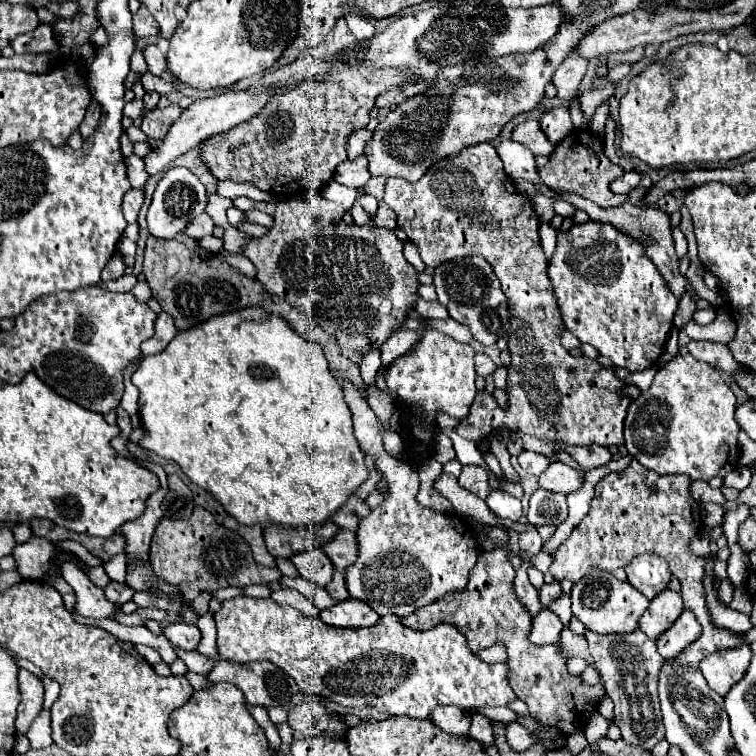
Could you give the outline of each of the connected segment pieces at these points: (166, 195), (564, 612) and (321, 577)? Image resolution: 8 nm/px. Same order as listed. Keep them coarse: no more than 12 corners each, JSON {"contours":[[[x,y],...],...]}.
{"contours":[[[169,169],[147,211],[149,233],[173,239],[205,211],[207,191]],[[561,593],[549,603],[565,625],[571,619],[571,595]],[[323,549],[291,557],[299,575],[317,587],[333,577]]]}

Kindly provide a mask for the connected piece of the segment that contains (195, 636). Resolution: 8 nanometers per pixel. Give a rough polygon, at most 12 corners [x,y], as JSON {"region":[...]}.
{"region":[[193,623],[167,625],[163,635],[181,649],[195,649],[201,631]]}

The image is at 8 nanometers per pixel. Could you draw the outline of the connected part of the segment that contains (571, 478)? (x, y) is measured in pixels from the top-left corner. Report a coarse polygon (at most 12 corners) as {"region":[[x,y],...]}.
{"region":[[551,463],[541,475],[545,489],[569,495],[583,483],[583,473],[565,463]]}

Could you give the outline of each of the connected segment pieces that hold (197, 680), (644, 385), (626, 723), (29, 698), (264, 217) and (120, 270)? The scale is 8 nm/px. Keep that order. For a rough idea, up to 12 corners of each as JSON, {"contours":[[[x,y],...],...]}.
{"contours":[[[189,671],[185,677],[195,691],[211,687],[207,675]],[[657,367],[639,375],[627,375],[622,380],[637,385],[641,391],[647,391]],[[641,629],[599,635],[589,653],[631,745],[665,739],[661,655]],[[19,668],[15,729],[25,735],[43,709],[43,685]],[[247,211],[247,221],[266,227],[273,224],[273,218],[262,211]],[[121,255],[103,267],[101,279],[113,281],[125,273]]]}

